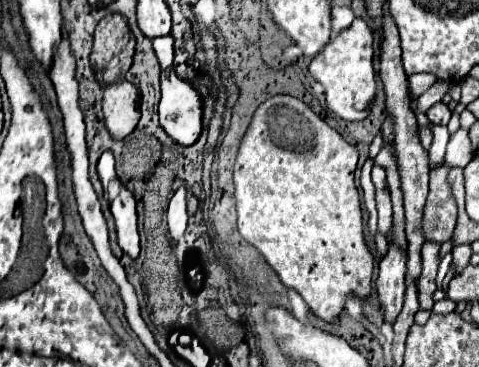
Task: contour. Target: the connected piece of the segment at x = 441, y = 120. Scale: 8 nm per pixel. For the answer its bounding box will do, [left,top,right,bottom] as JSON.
[427,102,451,124]

